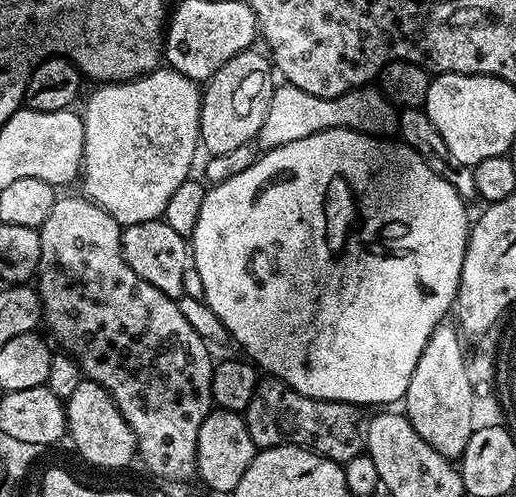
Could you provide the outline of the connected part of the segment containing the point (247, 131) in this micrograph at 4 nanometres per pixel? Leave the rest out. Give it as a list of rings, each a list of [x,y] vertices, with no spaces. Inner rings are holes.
[[[246,50],[235,54],[235,58],[223,62],[223,66],[215,70],[210,80],[204,81],[199,110],[199,144],[204,151],[206,148],[209,156],[227,154],[239,146],[256,141],[263,126],[275,87],[275,72],[270,57],[264,51],[257,51]]]

